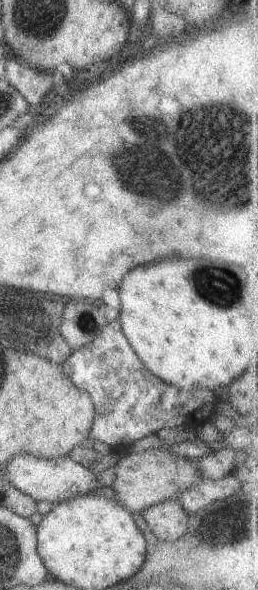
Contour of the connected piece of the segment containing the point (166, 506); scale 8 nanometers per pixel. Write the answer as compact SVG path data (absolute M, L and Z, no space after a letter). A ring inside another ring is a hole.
M176 500L153 504L141 514L149 531L161 542L175 542L187 529L188 515Z

